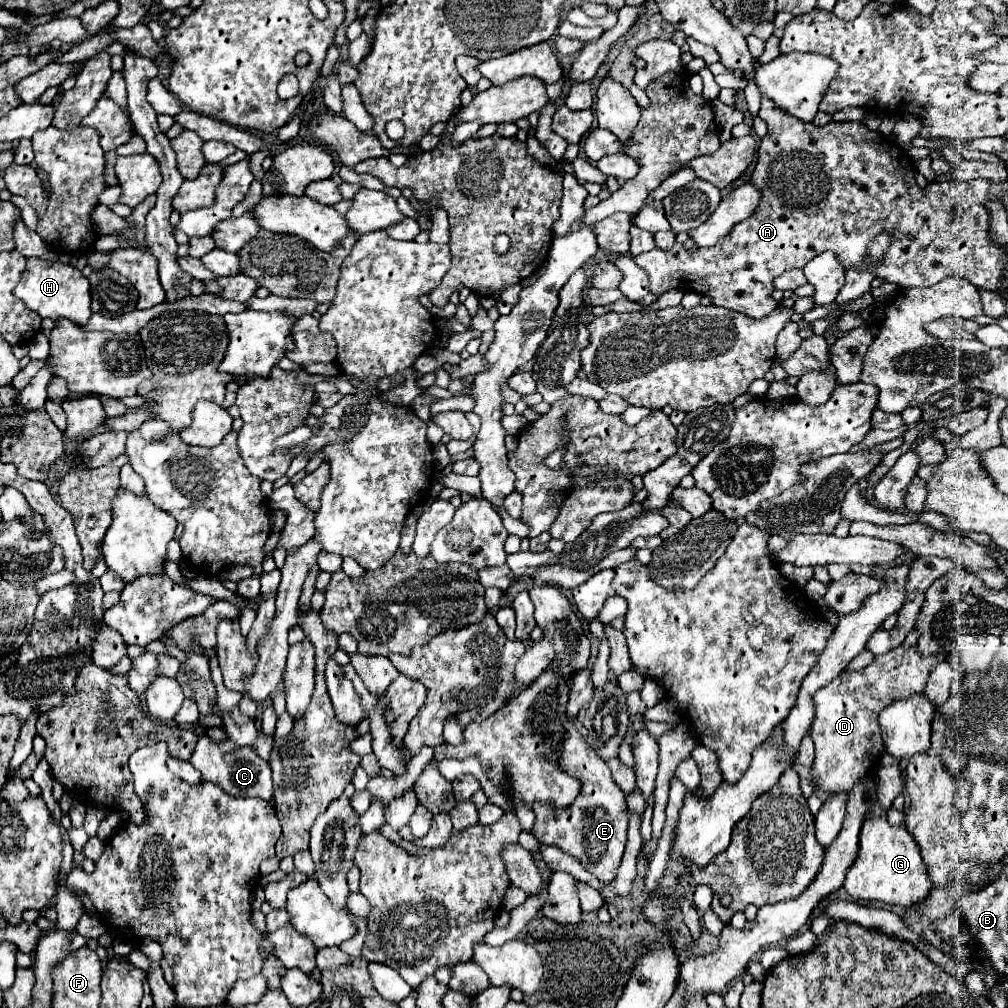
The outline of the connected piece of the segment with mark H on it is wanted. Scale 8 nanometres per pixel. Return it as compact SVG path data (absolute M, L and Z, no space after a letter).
M27 259L27 267L23 271L21 283L15 287L15 295L23 299L23 303L39 313L41 317L49 317L53 321L69 319L77 325L85 325L91 317L91 295L89 295L89 279L81 275L73 265L65 265L61 261L47 263L43 259Z

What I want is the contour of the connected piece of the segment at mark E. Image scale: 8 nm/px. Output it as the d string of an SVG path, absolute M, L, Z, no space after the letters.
M567 721L567 739L561 749L561 767L581 781L581 793L567 809L535 803L533 835L543 845L557 845L565 853L577 857L599 881L611 883L619 869L627 841L627 805L625 795L613 781L607 763L587 745L587 729L579 721Z

